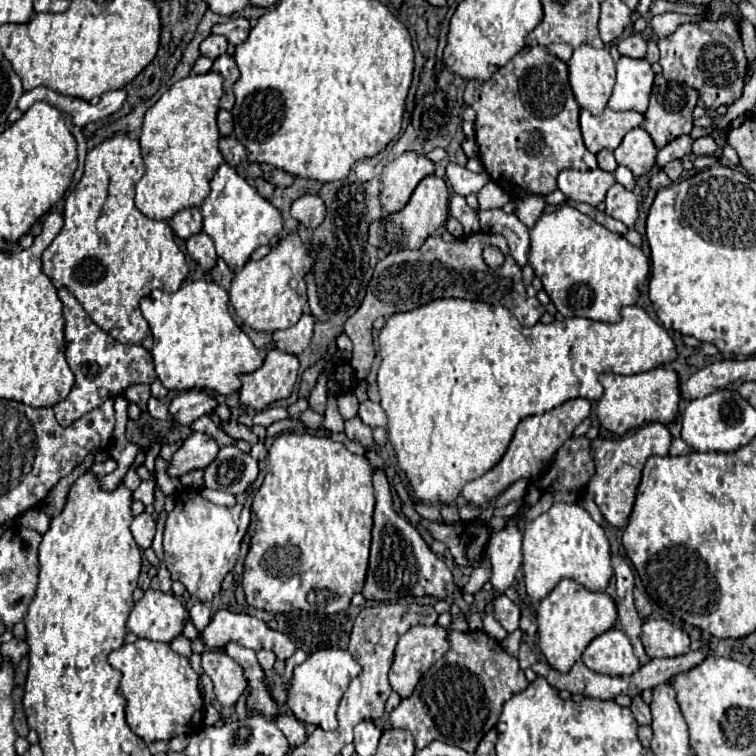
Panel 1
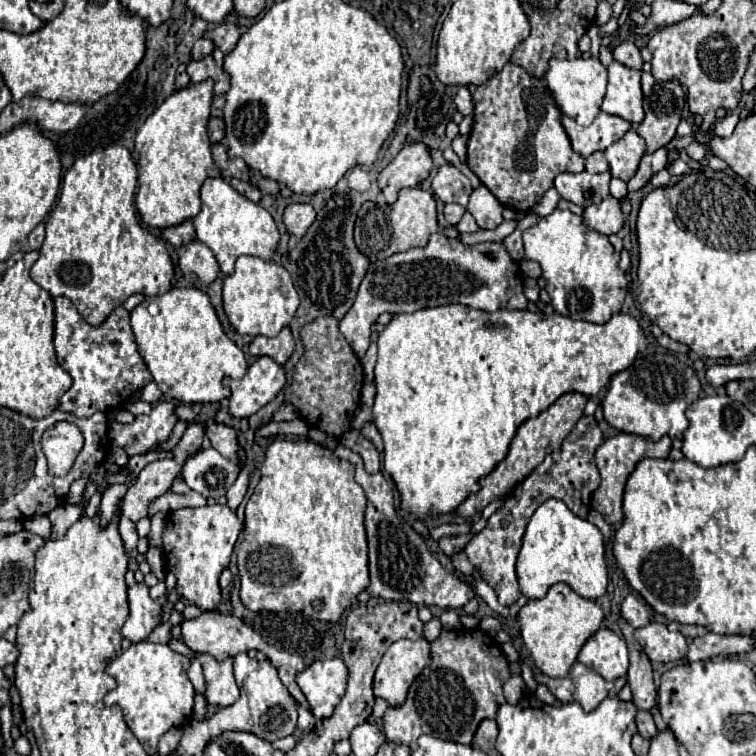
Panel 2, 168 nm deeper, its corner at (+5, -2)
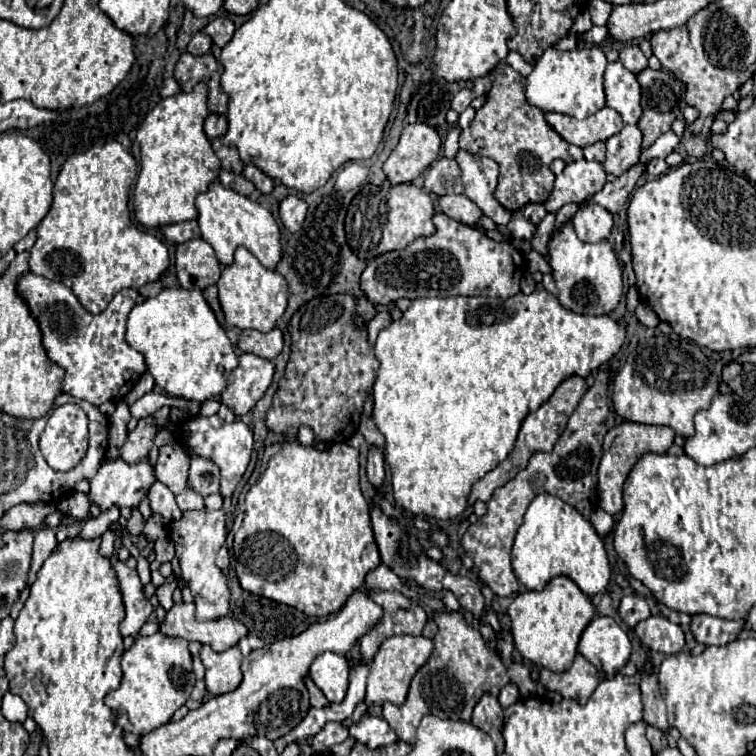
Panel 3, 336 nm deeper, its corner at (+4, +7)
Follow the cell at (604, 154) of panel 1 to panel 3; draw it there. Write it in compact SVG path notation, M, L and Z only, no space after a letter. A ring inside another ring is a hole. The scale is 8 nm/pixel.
M597 141L597 143L589 145L589 147L585 147L583 155L585 155L587 161L599 161L599 163L603 163L605 161L605 143Z

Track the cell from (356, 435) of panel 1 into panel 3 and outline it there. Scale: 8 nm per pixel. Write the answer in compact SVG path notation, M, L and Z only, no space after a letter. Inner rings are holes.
M371 447L369 459L367 459L367 479L369 483L379 489L385 481L385 461L383 461L383 449Z

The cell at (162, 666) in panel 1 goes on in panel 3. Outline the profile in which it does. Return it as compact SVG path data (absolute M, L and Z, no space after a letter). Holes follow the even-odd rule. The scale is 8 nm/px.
M163 633L139 637L133 647L123 653L121 669L121 685L105 697L105 705L111 709L115 723L123 731L135 735L143 735L159 725L165 725L173 713L185 705L195 685L187 641L181 637L167 637Z

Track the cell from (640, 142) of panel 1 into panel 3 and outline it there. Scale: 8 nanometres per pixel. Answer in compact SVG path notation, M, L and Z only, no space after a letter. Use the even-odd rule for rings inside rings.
M625 125L619 133L609 137L605 141L605 145L607 145L607 159L603 163L605 171L619 177L629 167L633 167L639 161L641 137L643 135L637 125Z

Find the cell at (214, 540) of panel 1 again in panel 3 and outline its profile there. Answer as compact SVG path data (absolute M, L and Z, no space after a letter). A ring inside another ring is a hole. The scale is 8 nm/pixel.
M185 511L183 519L173 521L169 537L175 543L175 551L181 565L181 577L195 597L195 617L197 621L221 619L229 611L229 587L221 569L215 565L217 551L225 545L225 513L219 511Z

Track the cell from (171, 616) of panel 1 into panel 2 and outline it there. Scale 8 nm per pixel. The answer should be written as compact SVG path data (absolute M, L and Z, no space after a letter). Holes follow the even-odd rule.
M144 582L128 588L128 602L130 616L122 626L122 636L130 642L148 640L152 630L162 622L162 606L150 598Z

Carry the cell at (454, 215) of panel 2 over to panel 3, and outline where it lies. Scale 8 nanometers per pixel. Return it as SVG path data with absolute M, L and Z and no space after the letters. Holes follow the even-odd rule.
M443 195L439 197L439 207L451 219L467 225L477 225L477 221L483 217L483 211L465 195Z

